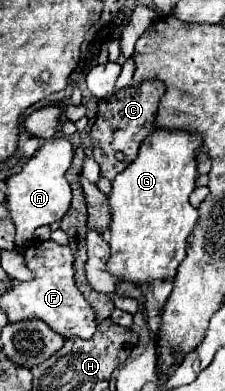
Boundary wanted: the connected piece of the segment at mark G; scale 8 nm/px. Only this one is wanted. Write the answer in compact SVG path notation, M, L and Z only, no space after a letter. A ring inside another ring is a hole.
M155 129L141 143L137 159L113 179L113 191L109 195L111 203L111 259L107 271L123 281L133 281L139 285L151 285L157 279L173 279L179 263L185 259L187 237L195 227L197 209L191 207L189 195L195 189L197 179L197 157L201 153L201 135L193 131L167 131Z

